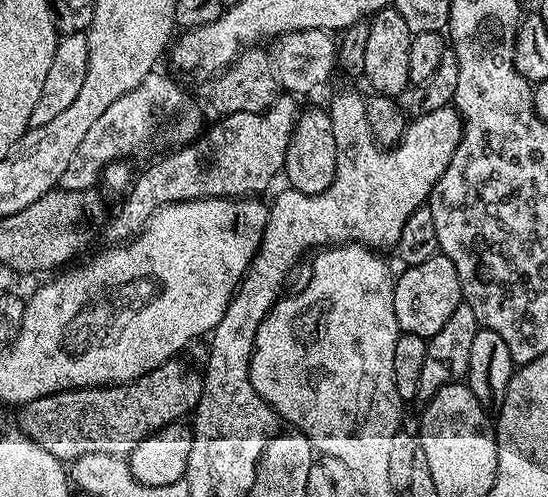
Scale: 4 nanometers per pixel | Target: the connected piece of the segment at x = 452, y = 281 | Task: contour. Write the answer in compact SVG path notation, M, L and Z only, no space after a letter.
M438 255L427 259L427 263L410 265L400 271L401 278L398 276L393 282L393 306L398 330L426 339L435 336L447 324L447 319L451 319L455 307L463 303L459 271L455 271L455 263Z

